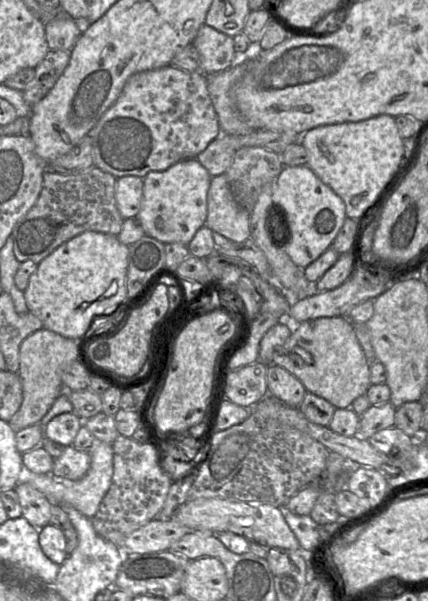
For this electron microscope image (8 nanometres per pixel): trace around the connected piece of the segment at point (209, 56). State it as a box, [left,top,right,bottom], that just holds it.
[192,24,238,74]

